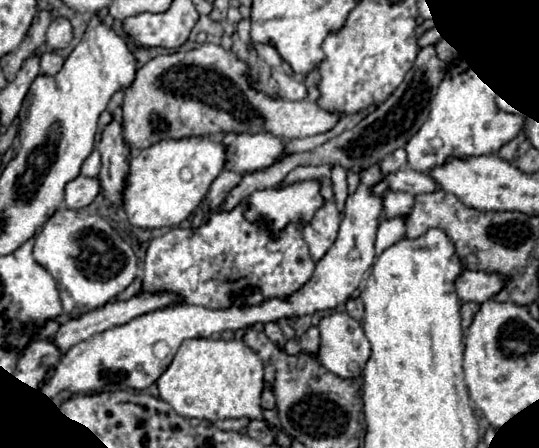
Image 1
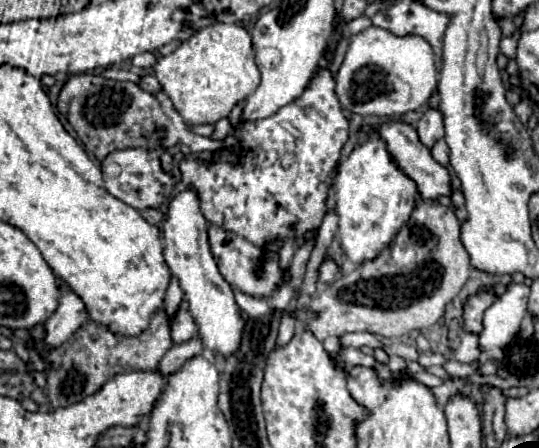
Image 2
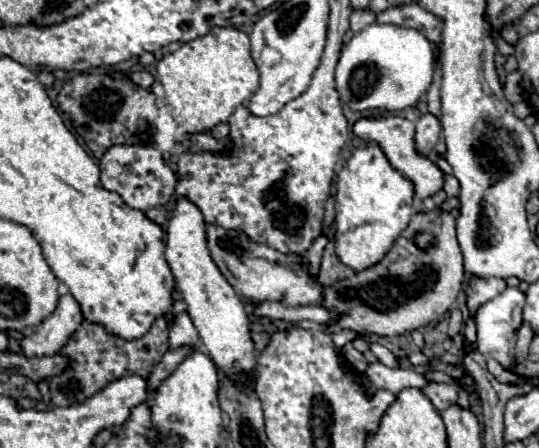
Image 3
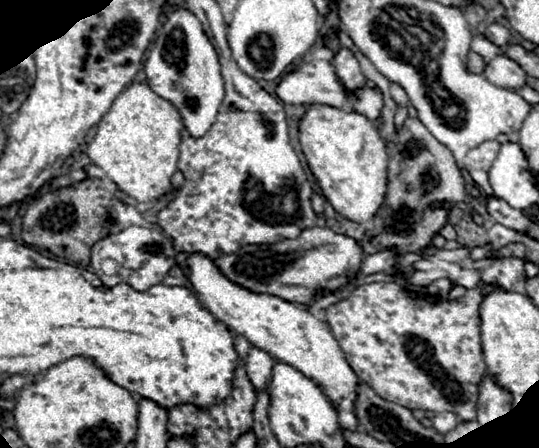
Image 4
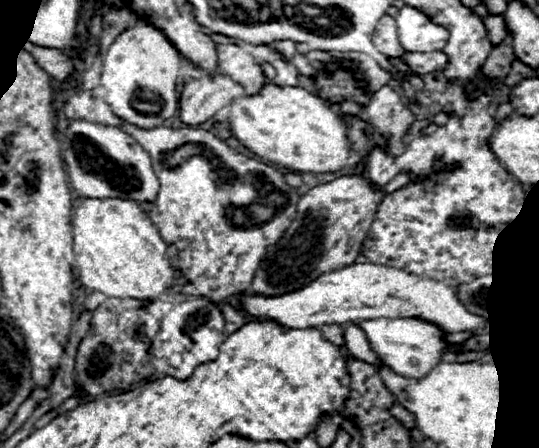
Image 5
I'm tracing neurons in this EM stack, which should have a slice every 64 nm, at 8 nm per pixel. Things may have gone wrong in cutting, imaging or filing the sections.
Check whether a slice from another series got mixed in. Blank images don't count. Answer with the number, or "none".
none

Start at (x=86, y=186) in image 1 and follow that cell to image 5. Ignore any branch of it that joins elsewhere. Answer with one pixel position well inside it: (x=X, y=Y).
(x=237, y=62)

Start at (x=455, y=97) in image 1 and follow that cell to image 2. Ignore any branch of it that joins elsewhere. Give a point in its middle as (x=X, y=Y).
(x=186, y=420)

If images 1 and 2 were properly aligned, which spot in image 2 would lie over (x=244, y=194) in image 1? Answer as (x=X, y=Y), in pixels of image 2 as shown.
(x=308, y=230)

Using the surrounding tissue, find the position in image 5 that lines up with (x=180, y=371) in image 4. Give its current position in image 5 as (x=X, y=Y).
(x=298, y=394)

